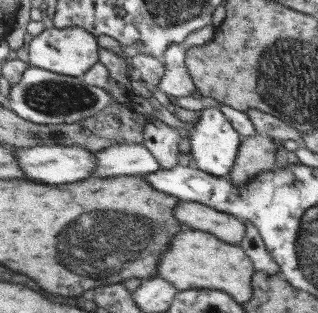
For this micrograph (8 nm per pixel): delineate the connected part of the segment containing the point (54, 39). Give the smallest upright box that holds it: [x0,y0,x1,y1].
[29,27,100,78]

